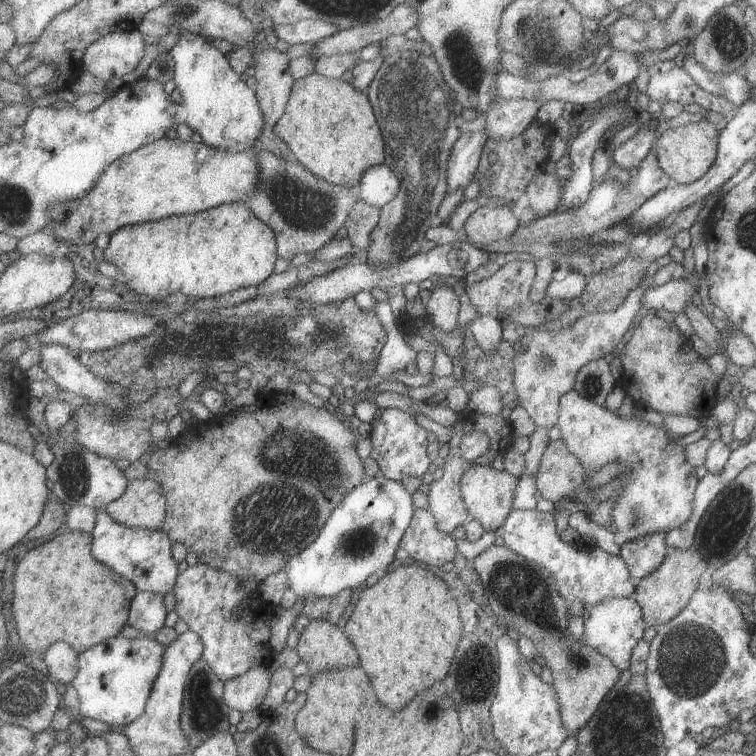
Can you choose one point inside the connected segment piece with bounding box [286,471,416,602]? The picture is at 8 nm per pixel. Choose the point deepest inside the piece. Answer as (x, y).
(362, 537)

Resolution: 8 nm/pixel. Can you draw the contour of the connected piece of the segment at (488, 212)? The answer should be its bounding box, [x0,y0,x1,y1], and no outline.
[464,202,519,244]

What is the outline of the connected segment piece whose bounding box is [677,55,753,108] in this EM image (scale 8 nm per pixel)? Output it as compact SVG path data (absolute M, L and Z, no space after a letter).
M693 55L677 56L683 69L695 81L695 84L712 95L723 96L735 108L750 97L753 88L739 73L714 73L698 65Z

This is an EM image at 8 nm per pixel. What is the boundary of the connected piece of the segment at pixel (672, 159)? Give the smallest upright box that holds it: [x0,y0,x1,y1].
[653,119,718,185]

